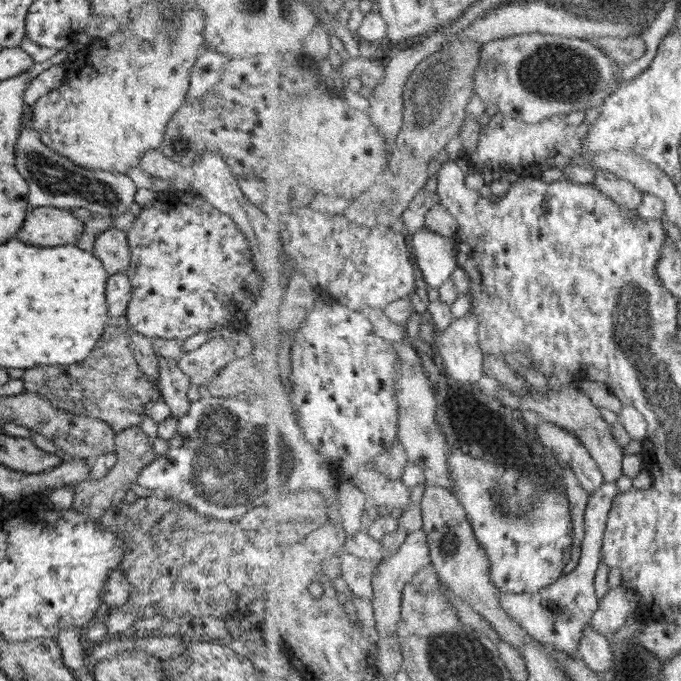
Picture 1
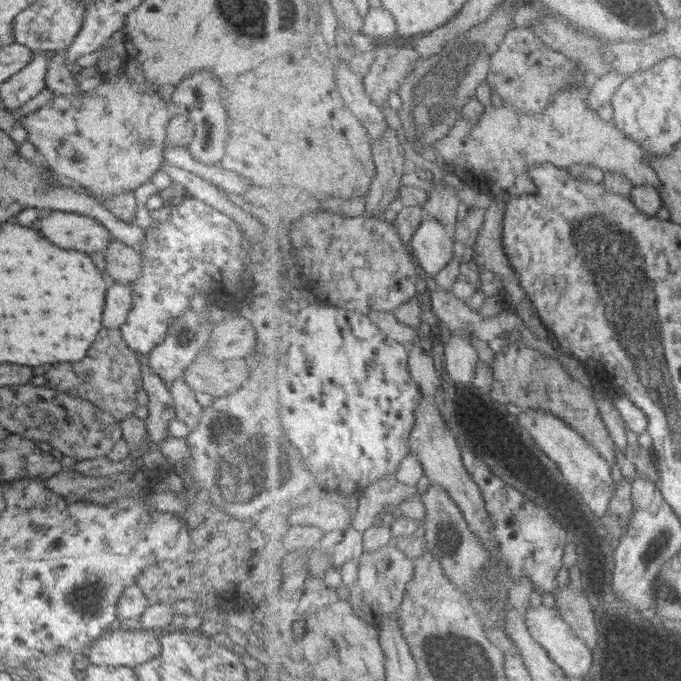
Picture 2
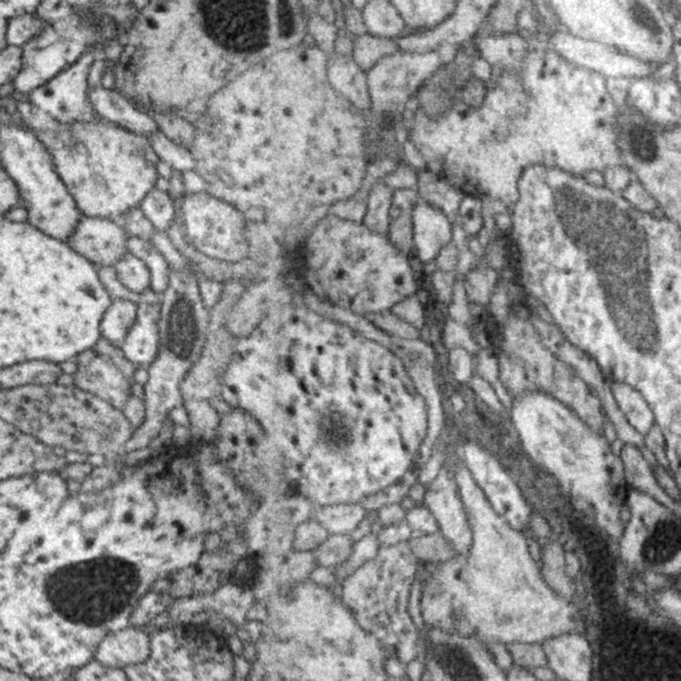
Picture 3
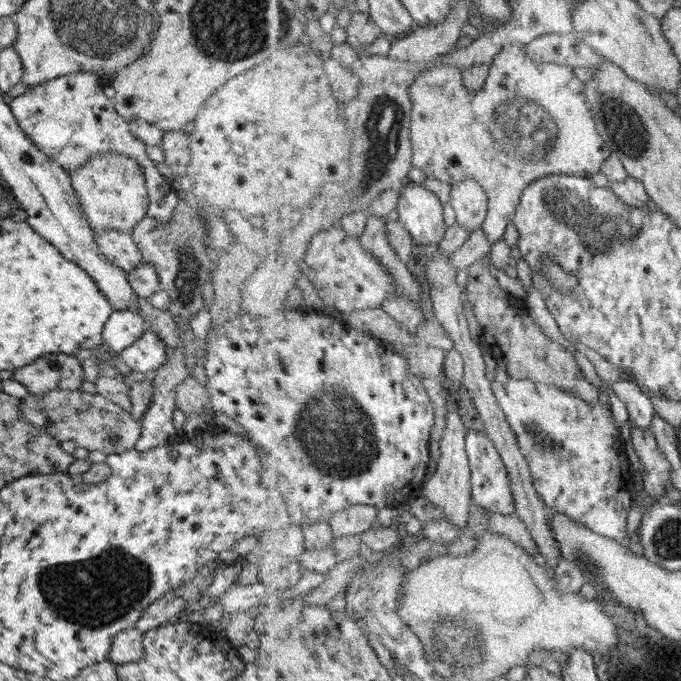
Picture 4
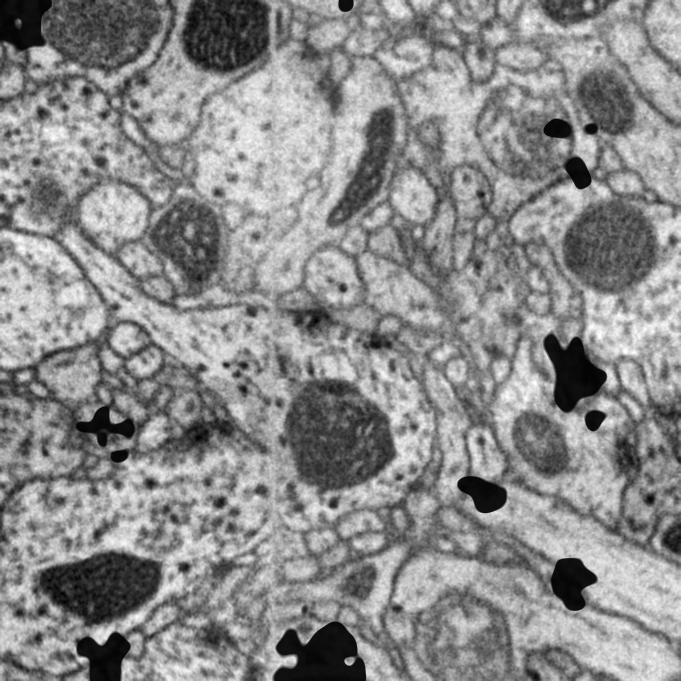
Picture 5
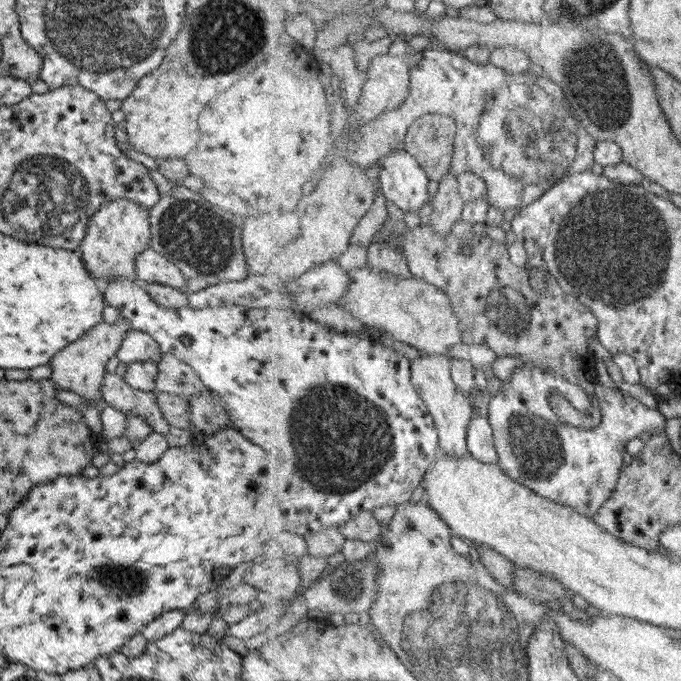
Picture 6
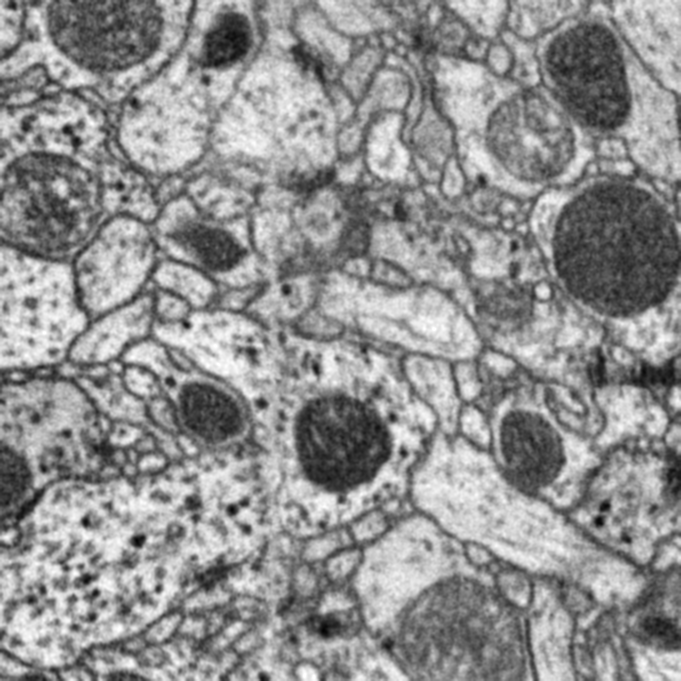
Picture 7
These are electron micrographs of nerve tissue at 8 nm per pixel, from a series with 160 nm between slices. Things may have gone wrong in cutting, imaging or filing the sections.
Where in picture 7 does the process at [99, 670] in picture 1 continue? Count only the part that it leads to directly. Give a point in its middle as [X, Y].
[77, 679]

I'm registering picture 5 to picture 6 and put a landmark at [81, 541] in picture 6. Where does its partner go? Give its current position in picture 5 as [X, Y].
[81, 541]

